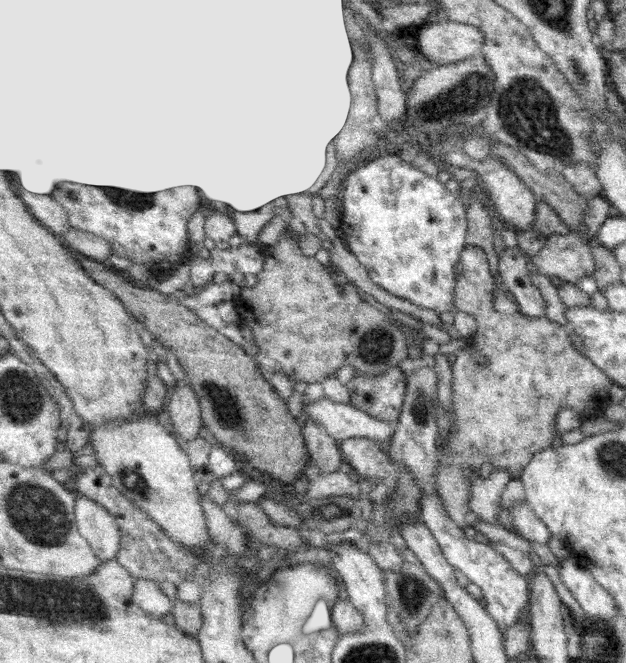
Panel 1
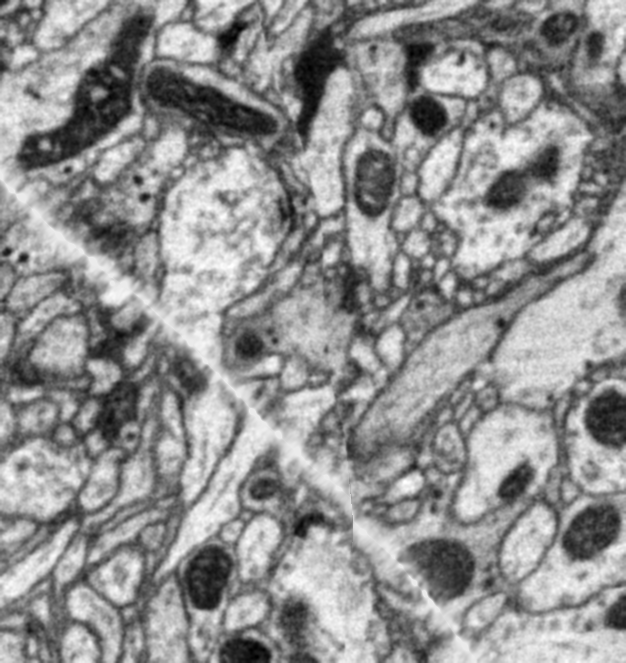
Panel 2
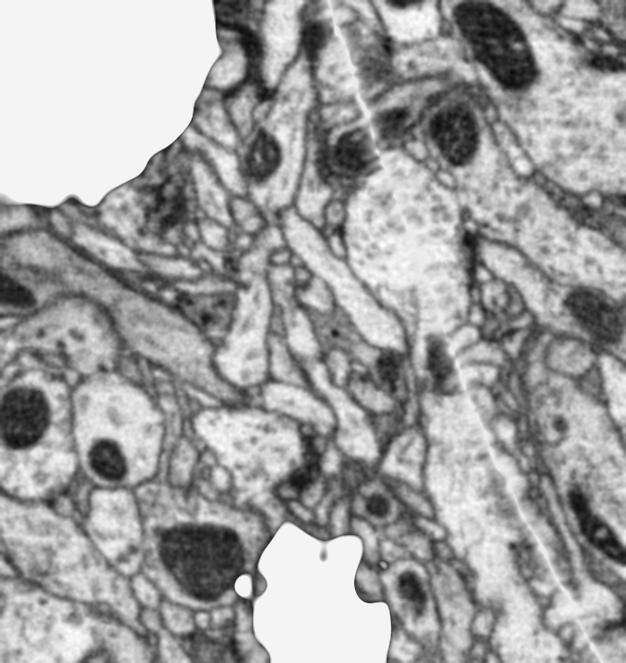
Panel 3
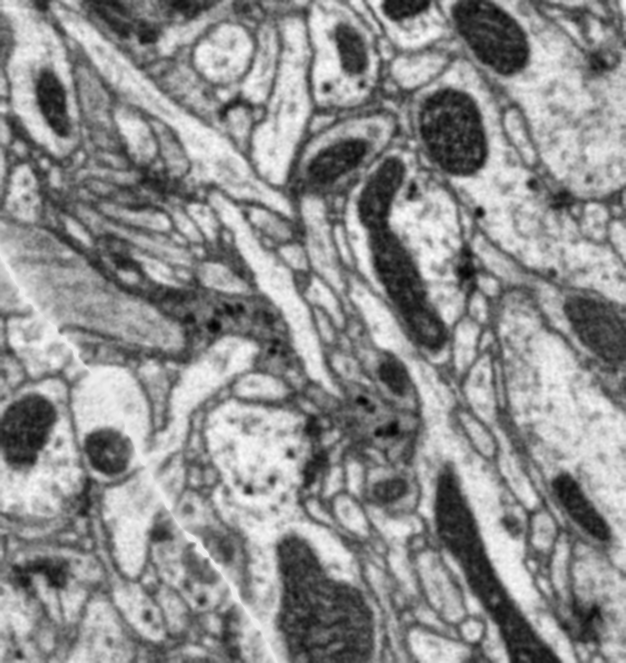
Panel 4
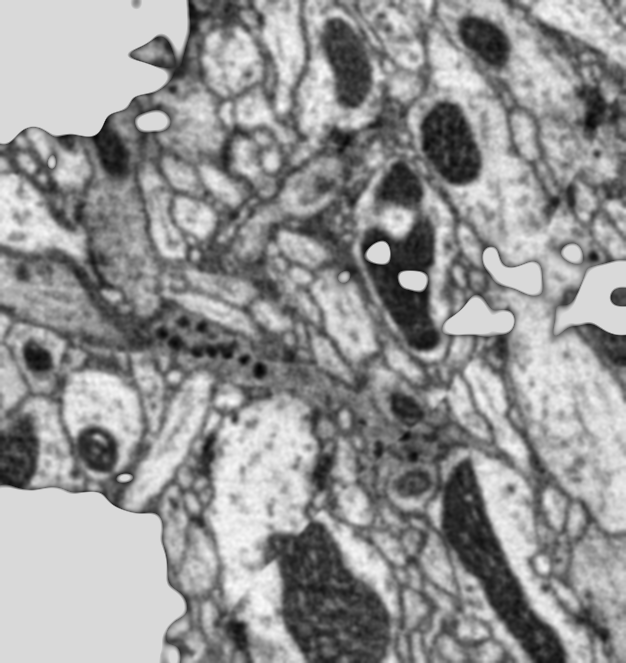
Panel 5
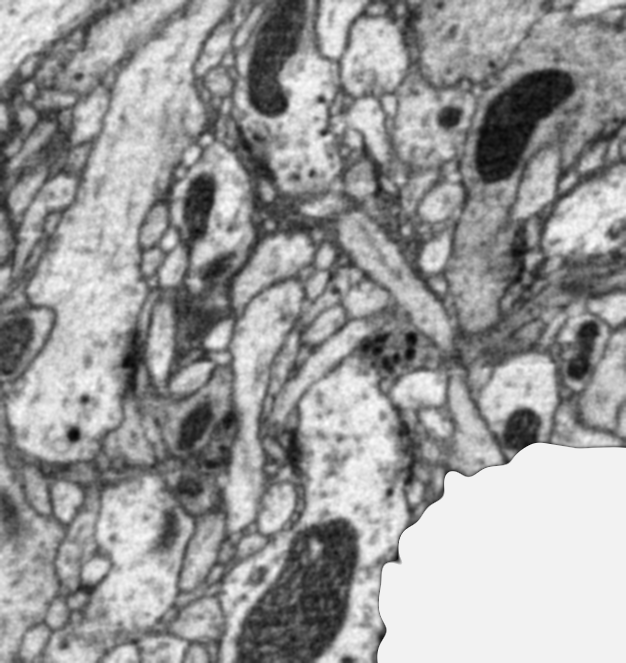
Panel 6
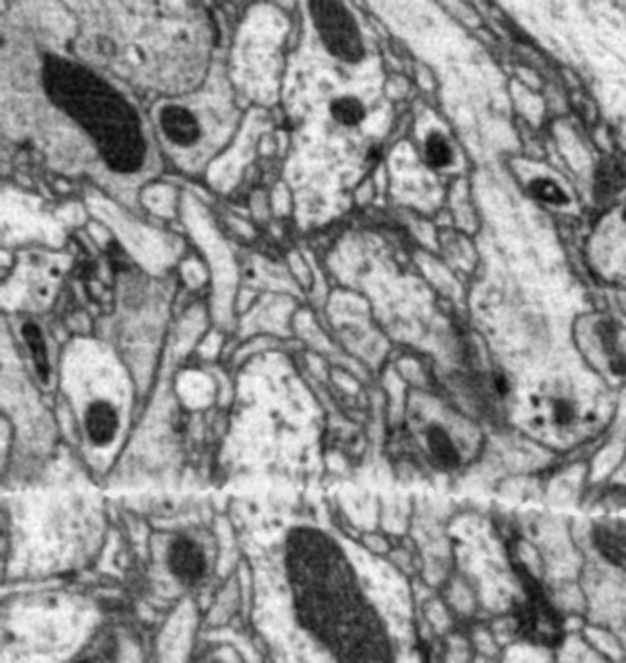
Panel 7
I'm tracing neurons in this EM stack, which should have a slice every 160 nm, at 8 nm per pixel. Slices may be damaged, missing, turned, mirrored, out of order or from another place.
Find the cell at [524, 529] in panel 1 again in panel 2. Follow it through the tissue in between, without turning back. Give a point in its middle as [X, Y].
[101, 485]

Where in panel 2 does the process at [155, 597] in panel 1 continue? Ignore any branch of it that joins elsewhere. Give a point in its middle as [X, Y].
[483, 611]

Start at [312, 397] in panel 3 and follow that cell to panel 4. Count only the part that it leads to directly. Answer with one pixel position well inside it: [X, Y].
[257, 386]

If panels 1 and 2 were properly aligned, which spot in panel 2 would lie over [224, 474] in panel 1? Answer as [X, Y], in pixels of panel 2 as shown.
[407, 490]

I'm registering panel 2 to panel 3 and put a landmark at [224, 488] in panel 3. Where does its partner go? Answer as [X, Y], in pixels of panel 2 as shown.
[409, 499]

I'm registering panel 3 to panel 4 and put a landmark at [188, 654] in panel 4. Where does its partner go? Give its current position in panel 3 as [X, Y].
[187, 655]

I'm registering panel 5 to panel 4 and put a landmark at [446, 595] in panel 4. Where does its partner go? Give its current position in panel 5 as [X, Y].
[455, 591]

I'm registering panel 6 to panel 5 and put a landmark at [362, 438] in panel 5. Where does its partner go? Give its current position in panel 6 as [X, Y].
[257, 430]

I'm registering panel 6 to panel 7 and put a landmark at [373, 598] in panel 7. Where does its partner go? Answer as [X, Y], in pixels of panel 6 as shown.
[258, 598]

